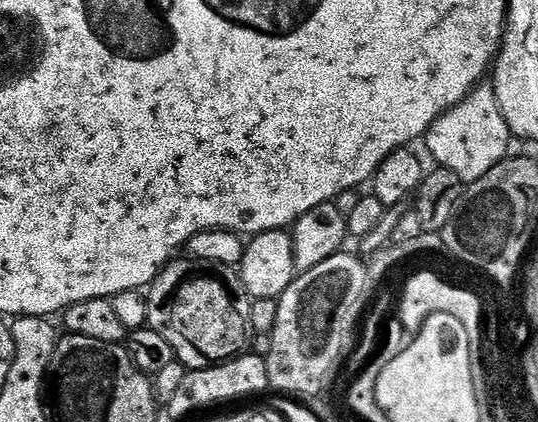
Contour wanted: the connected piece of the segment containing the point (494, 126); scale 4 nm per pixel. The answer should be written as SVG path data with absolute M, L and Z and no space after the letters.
M487 82L476 84L474 90L456 108L450 108L444 116L433 122L433 126L427 131L425 143L435 159L434 163L438 167L453 170L453 174L457 174L464 185L477 182L479 178L489 174L489 170L493 170L493 166L500 164L508 155L507 147L513 143L494 87Z

